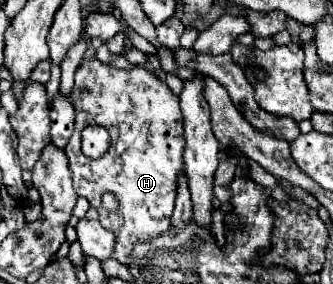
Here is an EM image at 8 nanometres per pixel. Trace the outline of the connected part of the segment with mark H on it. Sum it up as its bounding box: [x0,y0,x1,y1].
[64,58,184,266]

